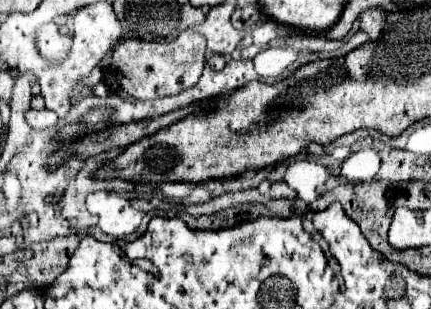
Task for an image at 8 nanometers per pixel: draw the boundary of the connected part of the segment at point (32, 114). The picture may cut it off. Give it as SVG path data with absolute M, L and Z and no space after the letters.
M30 110L28 116L26 116L26 120L28 120L28 124L30 124L32 128L36 128L36 130L46 130L46 128L56 126L60 118L58 118L54 112L50 112L50 110Z

